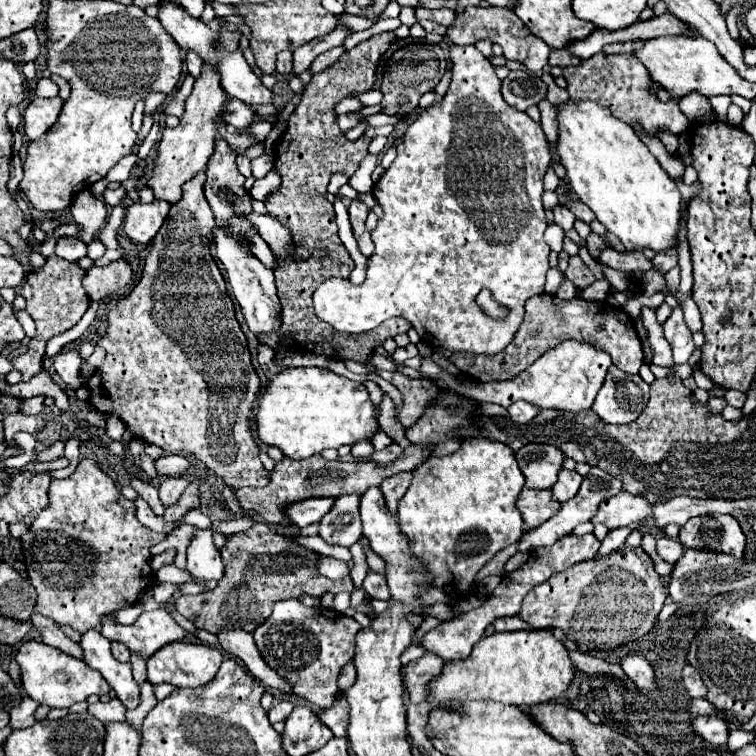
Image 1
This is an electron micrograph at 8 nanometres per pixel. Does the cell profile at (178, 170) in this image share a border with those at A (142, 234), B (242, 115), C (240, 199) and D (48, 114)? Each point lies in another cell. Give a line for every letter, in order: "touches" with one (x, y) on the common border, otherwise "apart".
A: touches (162, 200)
B: touches (223, 106)
C: touches (212, 153)
D: apart

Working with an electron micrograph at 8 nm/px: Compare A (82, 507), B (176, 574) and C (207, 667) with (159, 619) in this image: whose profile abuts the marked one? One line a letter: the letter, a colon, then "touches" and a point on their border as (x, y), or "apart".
A: touches (101, 621)
B: apart
C: touches (162, 646)

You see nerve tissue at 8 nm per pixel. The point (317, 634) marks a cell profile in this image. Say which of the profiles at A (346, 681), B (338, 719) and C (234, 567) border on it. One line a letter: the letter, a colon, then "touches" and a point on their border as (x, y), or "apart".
A: touches (339, 674)
B: touches (332, 703)
C: touches (272, 611)

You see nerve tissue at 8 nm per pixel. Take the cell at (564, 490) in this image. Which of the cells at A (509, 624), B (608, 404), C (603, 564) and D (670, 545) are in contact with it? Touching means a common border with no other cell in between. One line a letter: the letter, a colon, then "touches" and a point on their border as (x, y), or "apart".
A: apart
B: apart
C: apart
D: apart

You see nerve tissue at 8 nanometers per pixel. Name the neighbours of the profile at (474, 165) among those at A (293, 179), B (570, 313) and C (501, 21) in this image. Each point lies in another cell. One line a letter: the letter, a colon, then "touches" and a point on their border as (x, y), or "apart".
A: touches (342, 331)
B: touches (510, 341)
C: touches (462, 45)

